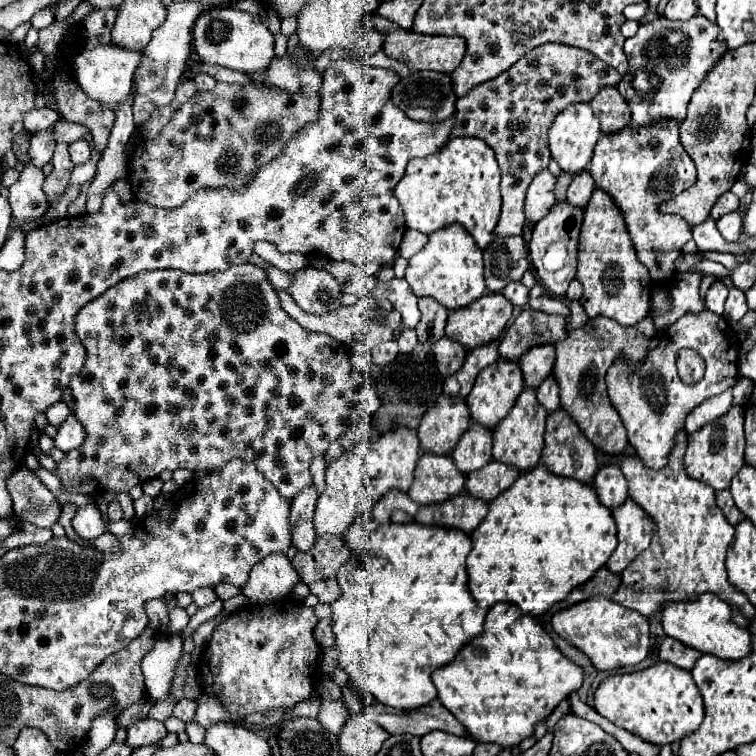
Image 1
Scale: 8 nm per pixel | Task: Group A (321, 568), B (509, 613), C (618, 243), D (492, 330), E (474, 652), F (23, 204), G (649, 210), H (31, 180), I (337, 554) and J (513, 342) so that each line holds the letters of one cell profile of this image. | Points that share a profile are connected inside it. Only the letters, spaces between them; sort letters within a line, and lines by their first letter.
A I
B E
C
D
F H
G
J

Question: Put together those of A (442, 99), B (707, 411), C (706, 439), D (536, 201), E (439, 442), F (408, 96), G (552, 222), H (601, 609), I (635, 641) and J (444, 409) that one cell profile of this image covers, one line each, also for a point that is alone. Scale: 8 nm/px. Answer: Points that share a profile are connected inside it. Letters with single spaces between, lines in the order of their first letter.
A F
B
C
D
E J
G
H I

